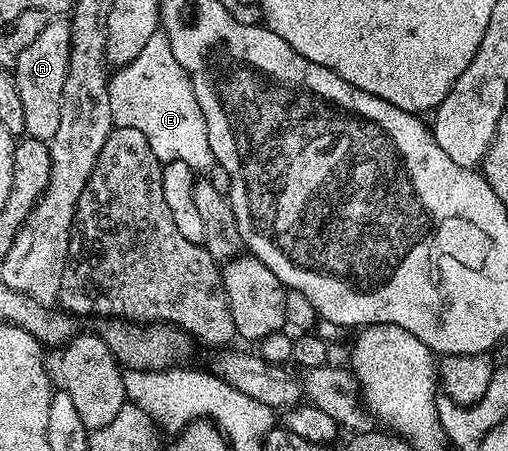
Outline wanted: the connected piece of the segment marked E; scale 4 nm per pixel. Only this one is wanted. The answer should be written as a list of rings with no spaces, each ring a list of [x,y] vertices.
[[[158,30],[140,54],[110,75],[109,97],[114,125],[140,130],[151,150],[155,150],[155,158],[165,164],[176,160],[187,162],[194,170],[208,170],[214,164],[213,151],[207,142],[207,122],[199,110],[193,83],[187,70],[179,66],[164,31]]]

